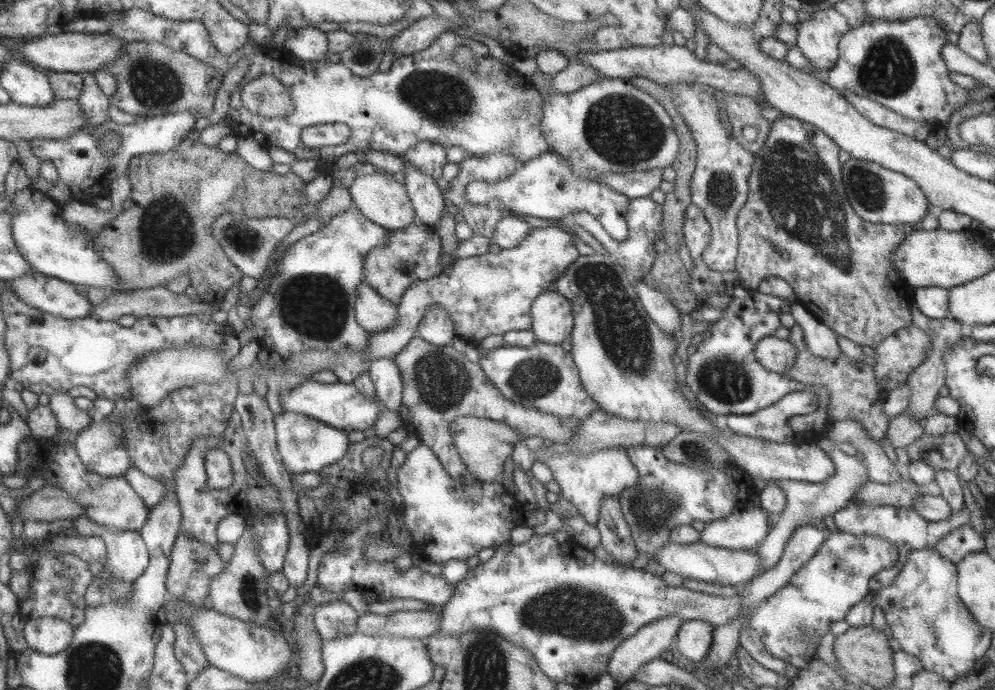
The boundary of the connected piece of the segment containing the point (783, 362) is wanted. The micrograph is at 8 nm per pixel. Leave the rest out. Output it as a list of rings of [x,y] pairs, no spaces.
[[[765,336],[755,343],[752,353],[758,364],[768,372],[783,375],[786,368],[794,365],[796,350],[788,340]]]

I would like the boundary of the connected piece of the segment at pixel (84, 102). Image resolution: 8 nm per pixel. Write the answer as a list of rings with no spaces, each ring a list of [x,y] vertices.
[[[87,73],[85,77],[82,95],[78,98],[77,104],[83,107],[85,119],[93,127],[100,125],[108,117],[110,97],[102,91],[92,73]]]

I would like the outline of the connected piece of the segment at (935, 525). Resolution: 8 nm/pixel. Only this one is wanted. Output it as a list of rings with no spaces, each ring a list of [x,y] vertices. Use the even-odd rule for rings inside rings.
[[[851,503],[833,511],[831,515],[835,526],[840,531],[847,532],[853,536],[869,535],[873,536],[873,538],[881,538],[881,540],[889,541],[897,549],[898,559],[895,566],[876,572],[869,580],[868,590],[871,594],[873,594],[873,591],[889,586],[893,582],[893,579],[905,564],[906,556],[909,552],[917,549],[933,549],[937,541],[947,536],[951,530],[968,524],[969,521],[969,511],[965,506],[958,511],[951,511],[945,520],[938,520],[937,522],[923,520],[911,507],[896,507],[893,505],[857,507]]]

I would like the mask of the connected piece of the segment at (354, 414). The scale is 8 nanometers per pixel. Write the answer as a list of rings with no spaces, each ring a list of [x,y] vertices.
[[[305,379],[299,387],[291,389],[289,393],[279,397],[279,404],[283,406],[283,412],[296,412],[310,416],[327,426],[338,428],[343,431],[367,430],[377,422],[379,410],[384,408],[378,400],[367,400],[353,387],[353,384],[321,384],[312,379]]]

